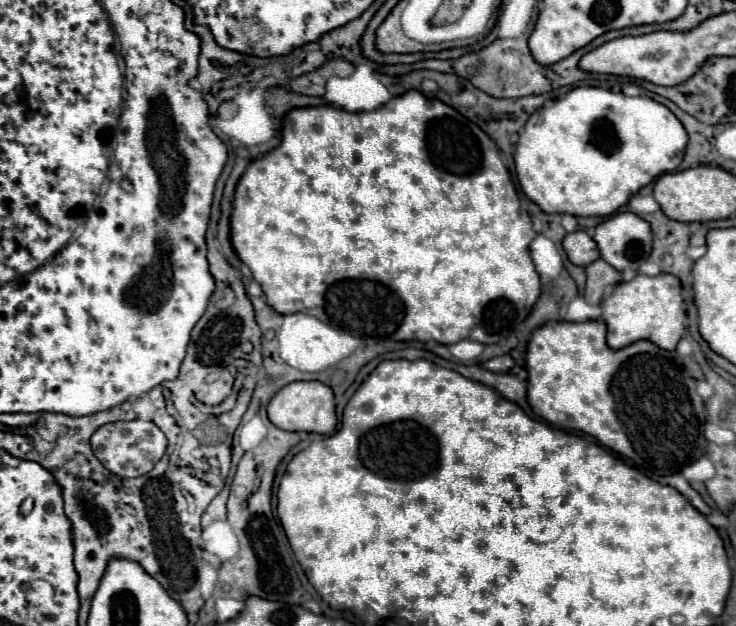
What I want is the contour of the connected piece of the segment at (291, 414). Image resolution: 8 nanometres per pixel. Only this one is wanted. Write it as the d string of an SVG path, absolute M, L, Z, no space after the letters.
M295 381L285 385L269 403L267 407L269 421L285 431L315 431L321 435L331 435L337 427L337 415L335 415L335 399L333 391L319 383L319 381Z

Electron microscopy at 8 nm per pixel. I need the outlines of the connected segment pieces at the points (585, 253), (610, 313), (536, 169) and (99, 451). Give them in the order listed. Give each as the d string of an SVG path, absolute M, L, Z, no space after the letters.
M587 231L569 233L563 239L563 249L565 249L569 261L573 265L579 265L579 267L587 267L601 257L599 249L597 249L597 243L593 241L591 235L587 235Z
M661 273L655 277L637 275L613 289L601 303L601 319L607 325L607 345L623 349L635 341L647 339L665 351L673 351L685 331L685 307L681 283L677 277Z
M577 87L553 105L537 109L521 129L515 147L517 179L523 193L545 213L609 217L659 175L675 171L683 161L687 141L689 137L681 121L665 105L649 97L627 97L599 87Z
M141 419L107 423L91 435L91 449L95 457L102 461L106 469L119 477L139 477L149 473L165 453L165 447L167 447L167 439L159 431L159 427L151 421L141 421Z

